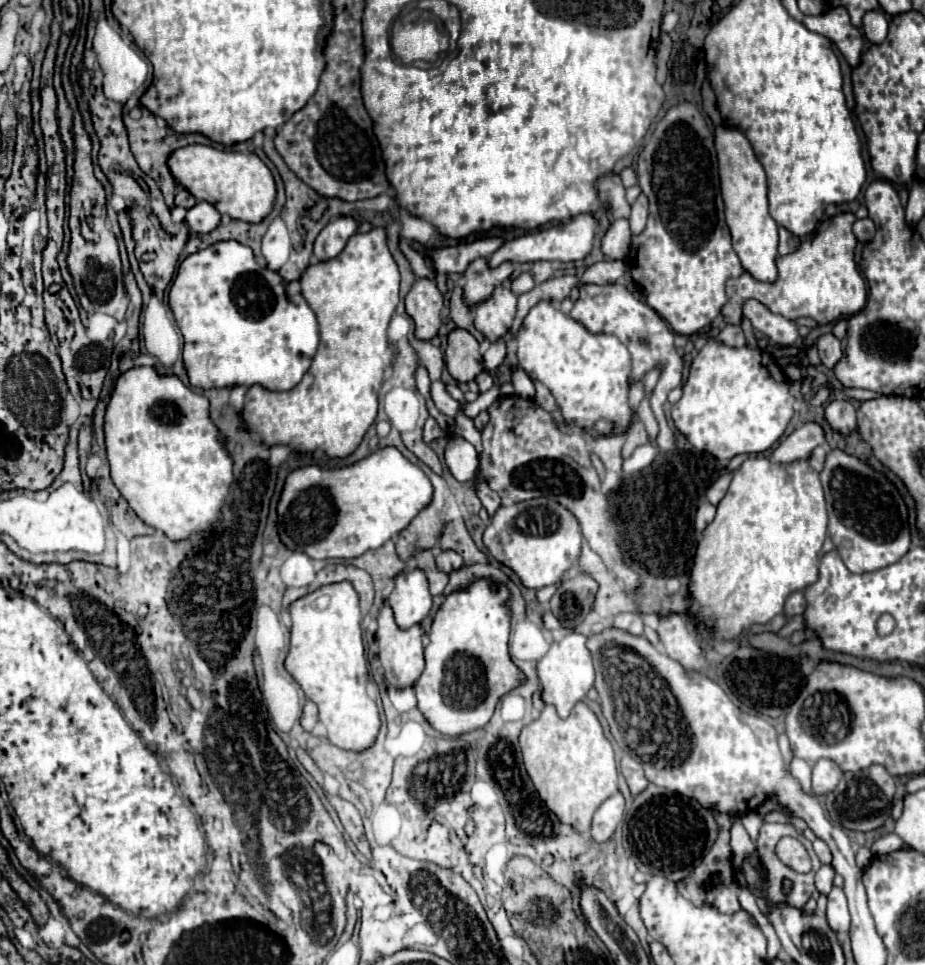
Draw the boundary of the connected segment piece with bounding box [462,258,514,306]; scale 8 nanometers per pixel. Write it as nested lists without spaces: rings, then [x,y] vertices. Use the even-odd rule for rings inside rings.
[[[484,258],[474,260],[464,272],[464,280],[466,280],[464,294],[462,294],[464,304],[476,306],[486,302],[492,296],[494,288],[504,280],[508,280],[512,270],[514,266],[510,262],[504,262],[498,268],[488,268],[488,262]]]

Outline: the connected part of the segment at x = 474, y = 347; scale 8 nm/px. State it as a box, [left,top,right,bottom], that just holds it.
[444,328,484,382]

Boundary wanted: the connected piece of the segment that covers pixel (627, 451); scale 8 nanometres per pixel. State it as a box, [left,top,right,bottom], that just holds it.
[622,422,648,458]

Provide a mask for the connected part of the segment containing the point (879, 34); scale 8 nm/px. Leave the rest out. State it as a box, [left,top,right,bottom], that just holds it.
[862,12,888,44]

